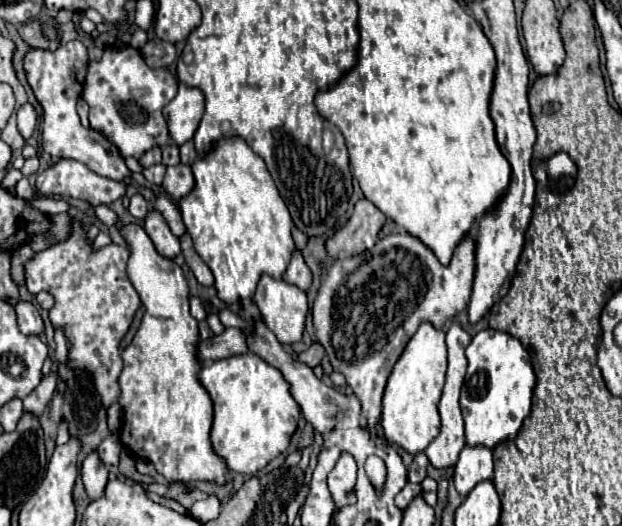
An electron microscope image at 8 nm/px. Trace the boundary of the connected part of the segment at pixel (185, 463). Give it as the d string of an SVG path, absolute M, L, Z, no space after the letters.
M121 226L129 242L131 256L127 274L141 296L145 314L133 342L123 350L123 372L119 376L123 408L121 442L141 460L151 460L161 476L169 482L193 484L213 482L225 486L231 472L221 456L211 448L209 432L213 422L211 398L197 380L199 362L195 344L199 340L197 320L189 312L189 288L183 270L169 258L157 254L143 228Z

